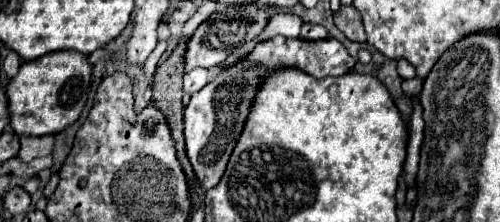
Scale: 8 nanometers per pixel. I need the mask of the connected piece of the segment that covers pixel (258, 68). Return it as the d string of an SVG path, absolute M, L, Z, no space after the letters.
M276 36L272 40L258 42L254 50L238 60L232 66L222 68L212 82L208 82L202 90L194 92L188 106L184 108L184 136L186 136L186 152L194 172L202 184L202 188L214 188L234 152L234 144L244 130L246 116L250 116L254 98L262 88L266 76L272 76L278 70L296 68L314 78L328 78L328 76L342 76L354 70L354 58L336 38L326 40L302 40L302 38L284 38Z

